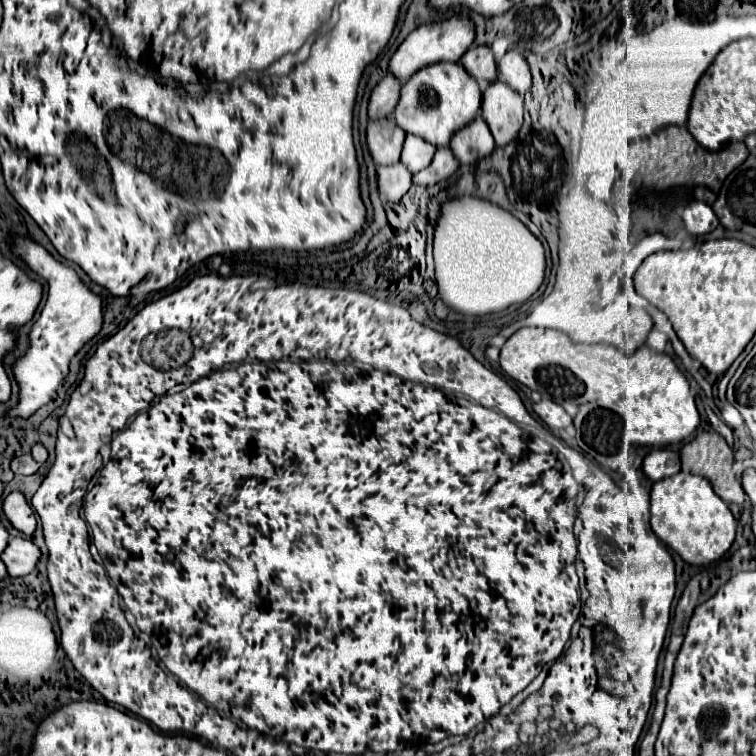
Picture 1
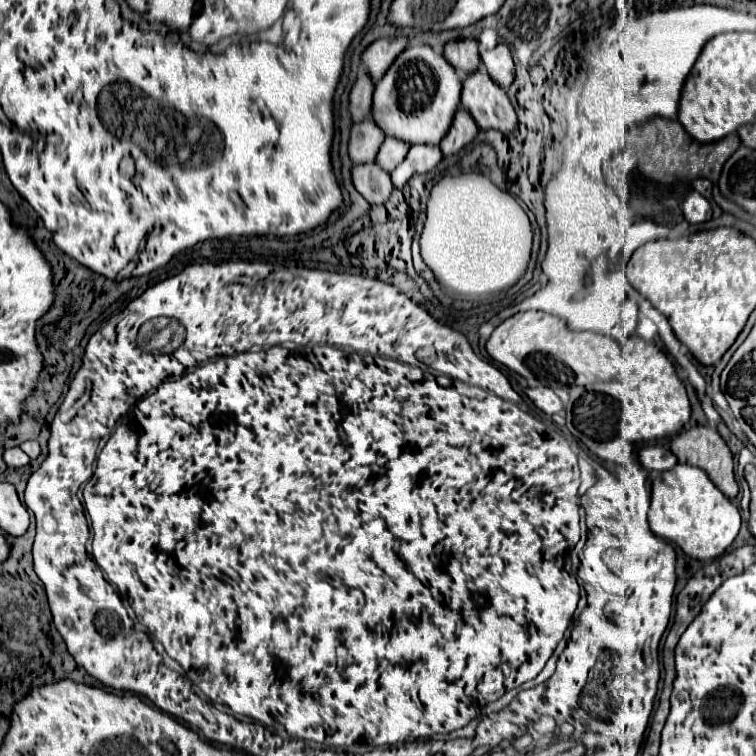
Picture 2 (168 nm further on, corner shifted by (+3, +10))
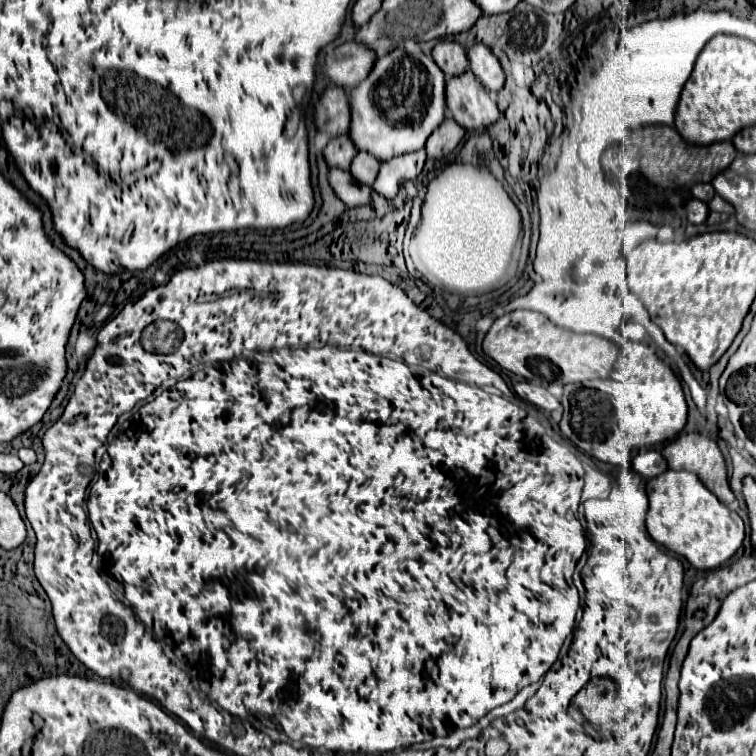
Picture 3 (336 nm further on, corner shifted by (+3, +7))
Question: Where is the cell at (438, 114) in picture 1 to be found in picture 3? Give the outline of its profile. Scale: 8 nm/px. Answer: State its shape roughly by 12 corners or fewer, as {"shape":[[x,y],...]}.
{"shape":[[420,49],[378,57],[348,93],[350,139],[376,159],[422,149],[444,73]]}

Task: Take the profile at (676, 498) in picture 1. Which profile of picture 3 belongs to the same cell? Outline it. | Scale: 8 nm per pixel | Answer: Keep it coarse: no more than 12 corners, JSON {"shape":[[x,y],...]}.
{"shape":[[694,473],[646,483],[646,529],[696,569],[742,547],[744,521]]}

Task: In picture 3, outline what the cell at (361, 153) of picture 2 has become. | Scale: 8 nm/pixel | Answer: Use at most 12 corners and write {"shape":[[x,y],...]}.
{"shape":[[348,135],[330,139],[322,151],[328,167],[348,171],[358,151]]}

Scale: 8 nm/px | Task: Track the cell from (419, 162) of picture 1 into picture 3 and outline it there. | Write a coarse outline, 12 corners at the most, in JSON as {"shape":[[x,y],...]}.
{"shape":[[360,151],[350,165],[352,177],[372,185],[380,161]]}

